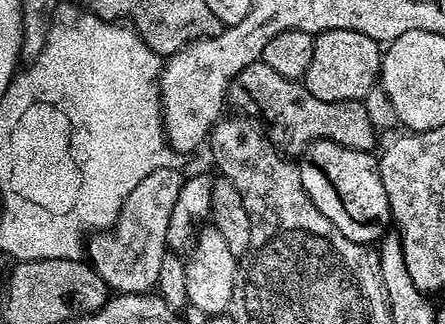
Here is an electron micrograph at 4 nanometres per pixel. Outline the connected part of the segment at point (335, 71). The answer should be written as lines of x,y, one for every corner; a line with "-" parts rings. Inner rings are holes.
332,29
314,36
312,60
304,77
306,88
320,102
363,101
380,80
383,49
365,34
354,30

